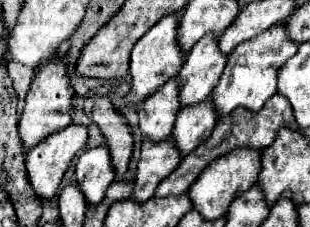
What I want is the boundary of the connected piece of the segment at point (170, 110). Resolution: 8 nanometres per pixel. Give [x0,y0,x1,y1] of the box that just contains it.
[139,80,181,140]

